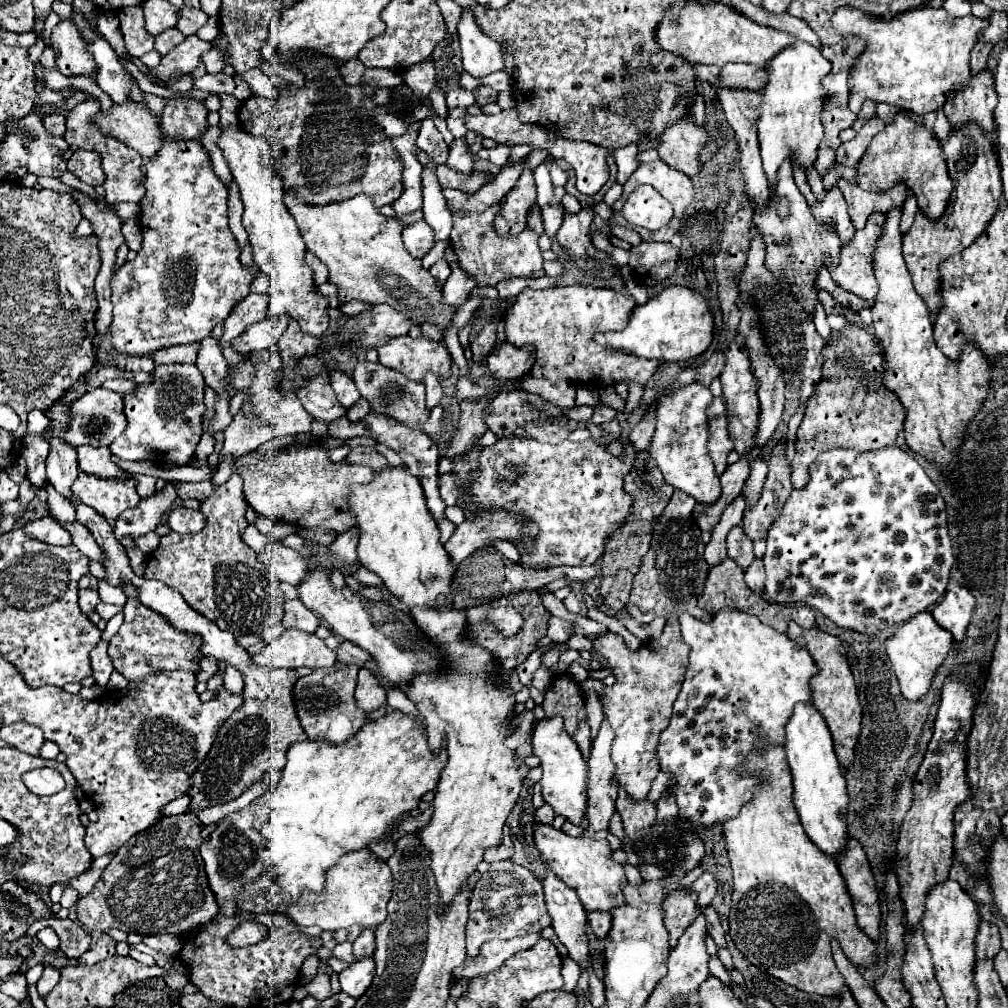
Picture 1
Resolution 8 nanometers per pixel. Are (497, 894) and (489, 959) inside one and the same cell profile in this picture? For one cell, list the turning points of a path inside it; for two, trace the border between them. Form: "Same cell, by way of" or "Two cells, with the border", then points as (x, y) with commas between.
Two cells, with the border (468, 958), (478, 957), (480, 955), (481, 947), (490, 940), (496, 938), (502, 940), (511, 940), (534, 932), (540, 932)

